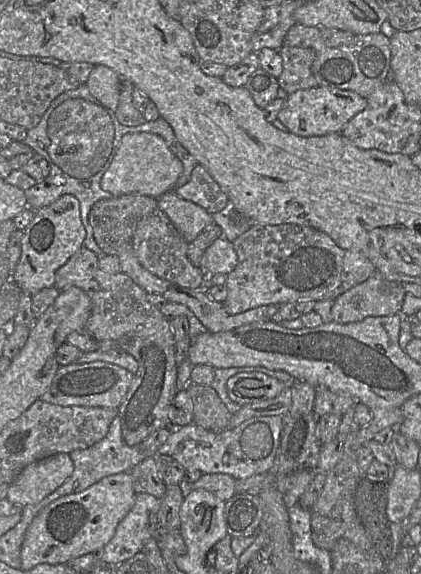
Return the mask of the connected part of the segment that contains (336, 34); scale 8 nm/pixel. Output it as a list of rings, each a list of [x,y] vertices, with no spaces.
[[[296,23],[287,32],[283,45],[311,48],[315,51],[312,73],[319,86],[352,90],[366,99],[386,81],[390,69],[390,39],[380,32],[354,34],[336,28]]]

